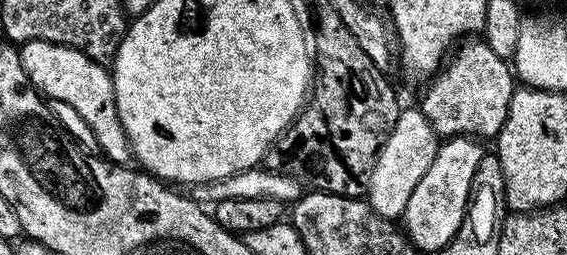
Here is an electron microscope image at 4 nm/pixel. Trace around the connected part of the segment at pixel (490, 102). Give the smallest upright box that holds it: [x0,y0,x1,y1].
[421,39,517,139]

